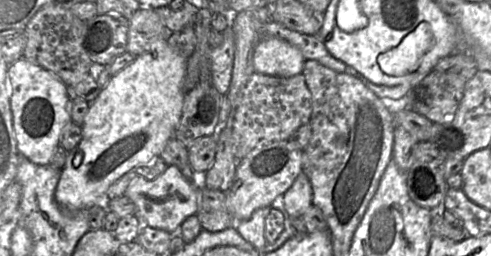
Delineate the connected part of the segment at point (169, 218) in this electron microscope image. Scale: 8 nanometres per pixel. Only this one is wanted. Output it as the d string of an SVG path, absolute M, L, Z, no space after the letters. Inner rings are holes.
M167 166L166 170L154 180L135 176L123 196L128 197L136 207L136 217L142 226L176 233L183 221L197 213L198 188L182 175L177 166Z

